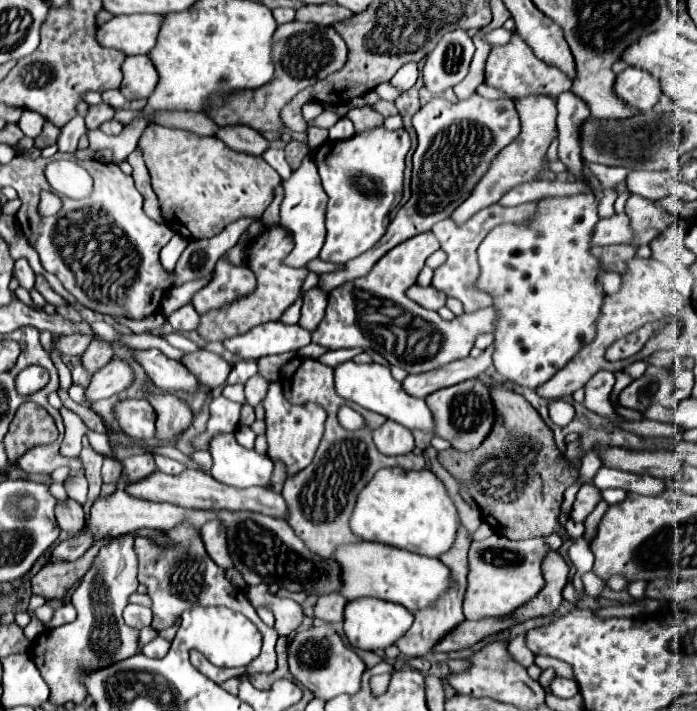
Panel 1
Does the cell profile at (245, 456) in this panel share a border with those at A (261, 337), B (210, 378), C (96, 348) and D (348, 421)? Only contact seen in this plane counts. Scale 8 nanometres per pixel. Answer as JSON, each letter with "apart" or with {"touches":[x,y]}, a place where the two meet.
{"A":"apart","B":"apart","C":"apart","D":"apart"}

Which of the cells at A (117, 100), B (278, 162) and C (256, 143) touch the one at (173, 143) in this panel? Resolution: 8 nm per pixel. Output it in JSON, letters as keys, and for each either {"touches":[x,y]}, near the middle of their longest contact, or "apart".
{"A":"apart","B":{"touches":[271,167]},"C":{"touches":[234,149]}}

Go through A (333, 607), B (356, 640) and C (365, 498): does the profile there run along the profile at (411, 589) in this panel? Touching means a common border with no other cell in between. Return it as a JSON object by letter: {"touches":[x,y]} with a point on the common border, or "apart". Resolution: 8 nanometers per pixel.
{"A":{"touches":[343,596]},"B":{"touches":[384,599]},"C":{"touches":[399,547]}}

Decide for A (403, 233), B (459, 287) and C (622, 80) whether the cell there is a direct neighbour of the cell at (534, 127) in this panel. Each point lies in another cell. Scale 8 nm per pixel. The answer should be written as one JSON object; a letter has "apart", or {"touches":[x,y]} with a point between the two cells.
{"A":{"touches":[493,160]},"B":{"touches":[472,215]},"C":"apart"}

